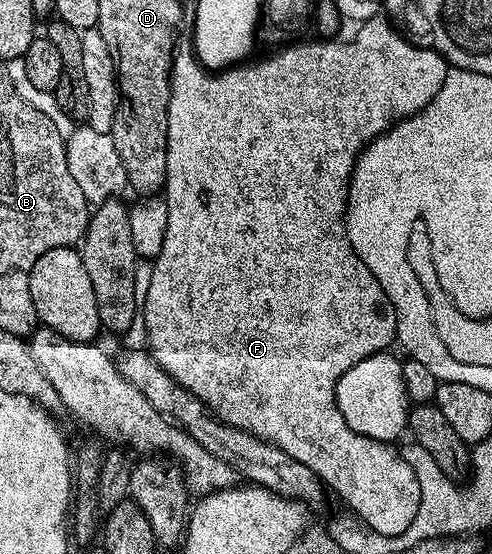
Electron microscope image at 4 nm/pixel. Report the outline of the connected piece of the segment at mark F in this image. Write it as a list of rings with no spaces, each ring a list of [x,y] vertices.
[[[384,19],[366,20],[365,23],[357,29],[356,36],[354,36],[349,43],[336,43],[338,41],[317,42],[318,43],[296,43],[293,47],[284,47],[281,51],[276,51],[273,55],[268,55],[265,59],[258,60],[257,63],[244,61],[237,66],[227,67],[224,70],[208,70],[193,54],[191,38],[184,37],[179,40],[176,53],[172,56],[172,92],[170,93],[170,105],[168,106],[168,156],[166,157],[168,180],[164,182],[163,189],[163,194],[166,196],[168,205],[166,233],[165,240],[162,242],[161,252],[158,253],[152,263],[150,289],[146,289],[146,297],[142,301],[142,325],[148,334],[146,347],[152,356],[152,360],[162,369],[166,369],[166,373],[170,373],[170,377],[174,377],[174,381],[178,381],[178,385],[182,385],[182,389],[188,390],[194,397],[204,402],[221,421],[234,425],[238,429],[242,429],[251,435],[257,435],[262,441],[273,443],[275,447],[282,449],[282,453],[290,453],[290,457],[294,457],[294,461],[302,461],[302,465],[309,467],[331,490],[332,487],[336,490],[337,497],[348,506],[345,508],[347,508],[351,514],[355,515],[368,530],[379,535],[401,535],[402,533],[406,533],[406,529],[410,529],[410,525],[414,521],[414,517],[420,508],[420,486],[418,485],[416,468],[405,461],[403,454],[401,454],[399,450],[395,451],[394,448],[396,447],[393,446],[391,442],[372,440],[368,436],[362,436],[358,434],[358,432],[355,432],[343,419],[343,413],[339,411],[335,399],[335,389],[338,385],[339,378],[342,377],[351,366],[356,365],[364,358],[391,348],[396,338],[396,314],[394,313],[394,305],[390,305],[386,293],[382,293],[382,285],[378,285],[374,273],[370,273],[370,269],[366,269],[366,265],[358,257],[358,253],[354,253],[354,249],[346,237],[344,213],[348,210],[348,180],[352,178],[352,170],[356,164],[356,158],[358,158],[361,151],[363,151],[372,140],[379,137],[383,131],[388,131],[393,125],[400,122],[401,119],[408,119],[410,116],[422,110],[426,105],[430,105],[430,101],[438,93],[438,89],[442,89],[442,81],[446,81],[446,73],[450,69],[450,64],[439,51],[433,49],[431,46],[415,47],[410,40],[403,39]]]

